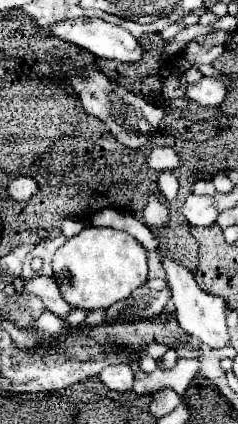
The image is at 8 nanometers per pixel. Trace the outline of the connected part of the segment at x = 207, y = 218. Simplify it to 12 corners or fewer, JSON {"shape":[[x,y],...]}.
{"shape":[[190,194],[182,214],[190,226],[212,226],[216,198]]}

